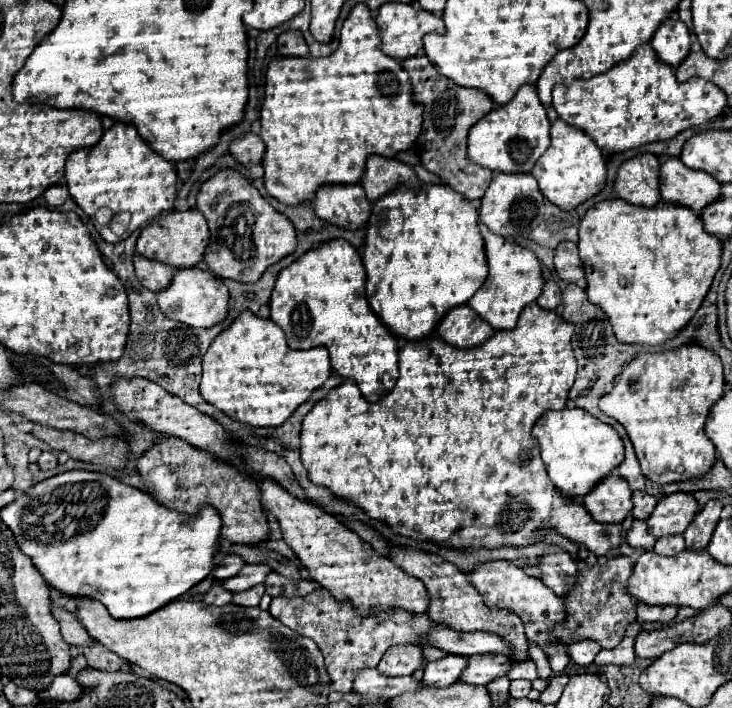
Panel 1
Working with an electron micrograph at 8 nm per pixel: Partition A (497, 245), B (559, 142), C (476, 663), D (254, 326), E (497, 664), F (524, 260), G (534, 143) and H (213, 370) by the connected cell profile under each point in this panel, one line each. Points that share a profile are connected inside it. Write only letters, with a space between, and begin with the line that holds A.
A F
B
C E
D H
G

